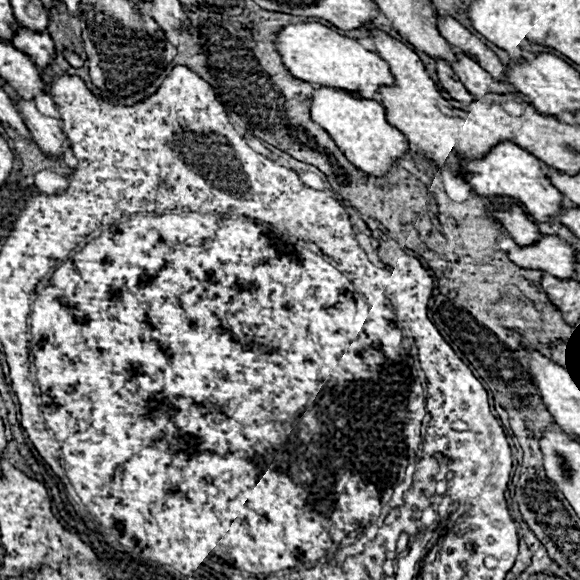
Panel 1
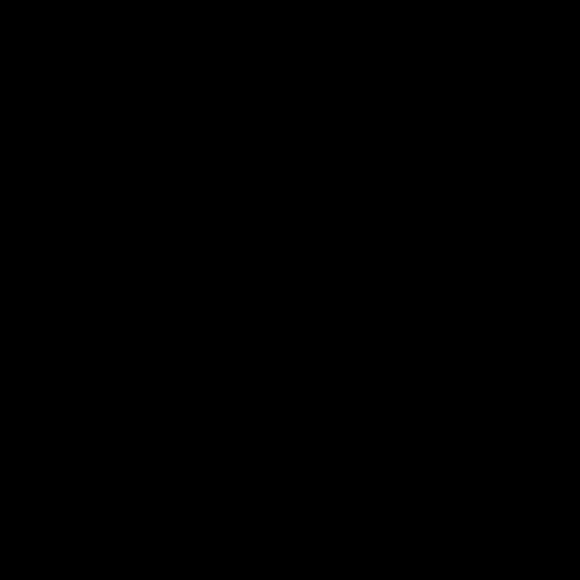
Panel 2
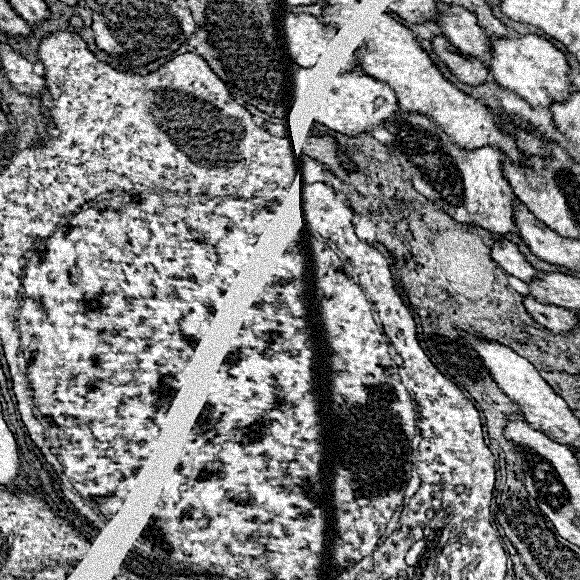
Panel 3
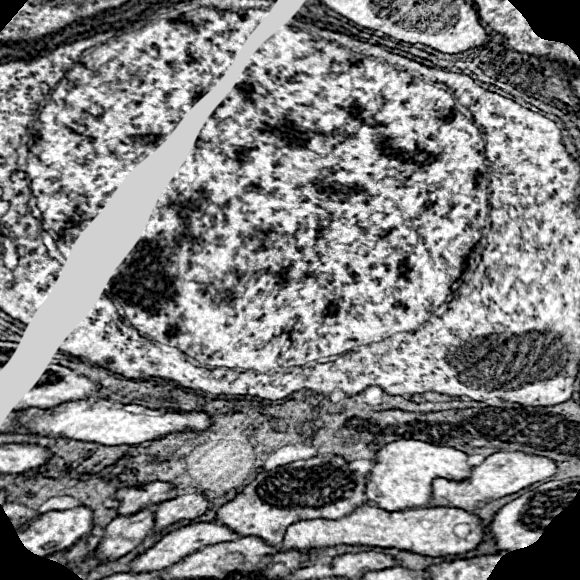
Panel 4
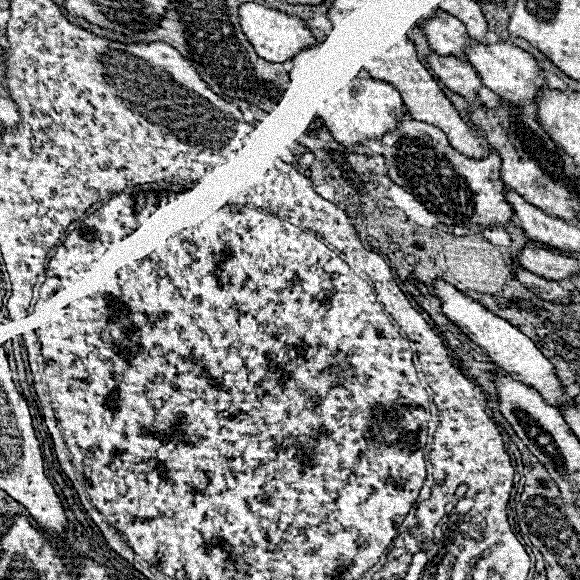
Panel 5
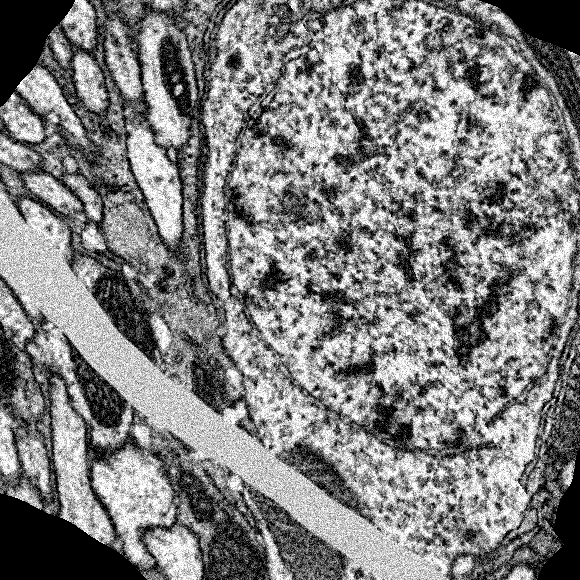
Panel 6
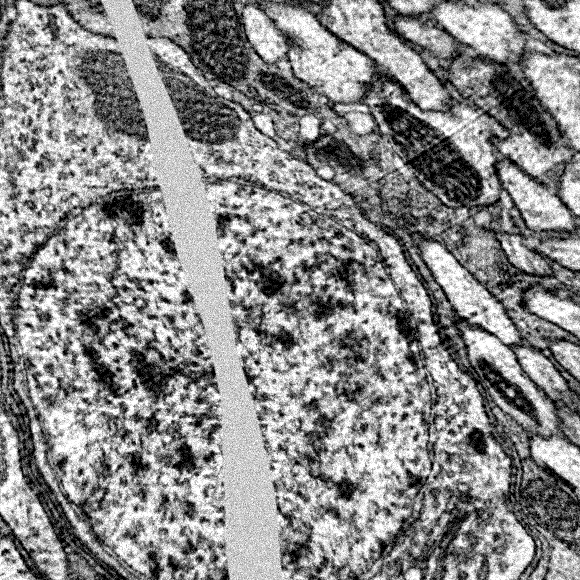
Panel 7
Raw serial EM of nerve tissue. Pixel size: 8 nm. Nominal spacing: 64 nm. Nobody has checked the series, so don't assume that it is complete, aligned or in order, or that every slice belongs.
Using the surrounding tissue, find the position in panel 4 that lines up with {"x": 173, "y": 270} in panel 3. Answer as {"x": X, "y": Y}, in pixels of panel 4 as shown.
{"x": 400, "y": 229}

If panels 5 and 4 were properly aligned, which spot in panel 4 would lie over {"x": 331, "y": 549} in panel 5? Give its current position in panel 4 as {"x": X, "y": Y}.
{"x": 62, "y": 146}

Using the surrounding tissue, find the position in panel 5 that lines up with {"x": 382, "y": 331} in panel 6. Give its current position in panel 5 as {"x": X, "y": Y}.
{"x": 221, "y": 307}

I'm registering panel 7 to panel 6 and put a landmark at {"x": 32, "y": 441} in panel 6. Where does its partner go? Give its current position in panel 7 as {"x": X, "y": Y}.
{"x": 454, "y": 59}

